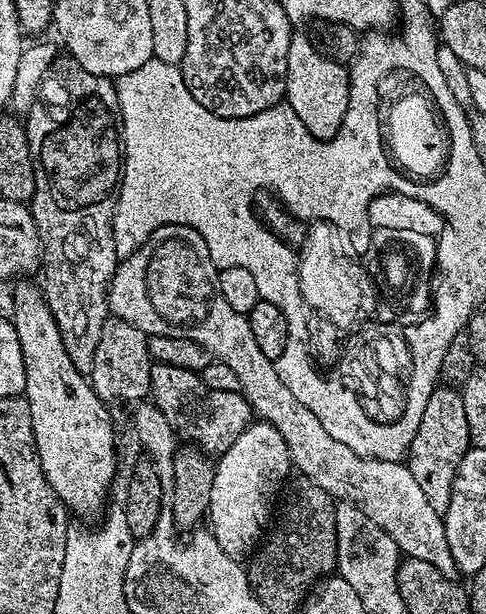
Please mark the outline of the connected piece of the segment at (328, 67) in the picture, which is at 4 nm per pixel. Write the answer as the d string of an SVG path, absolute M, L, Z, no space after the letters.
M300 33L293 34L290 41L290 53L286 53L286 89L284 90L286 102L294 113L298 113L298 121L306 125L306 129L316 139L332 139L338 129L344 124L350 89L348 88L348 69L343 62L335 63L332 59L320 55L320 51Z

